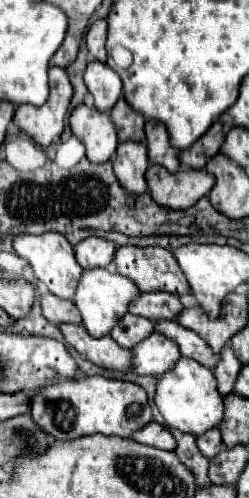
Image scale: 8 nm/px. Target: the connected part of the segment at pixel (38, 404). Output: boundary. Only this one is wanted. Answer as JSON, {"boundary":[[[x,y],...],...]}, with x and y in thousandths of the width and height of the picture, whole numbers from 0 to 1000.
{"boundary":[[[325,751],[309,755],[309,763],[229,763],[229,771],[213,771],[205,779],[165,779],[165,787],[133,795],[124,831],[149,843],[149,851],[165,851],[165,859],[181,859],[221,884],[301,884],[357,871],[430,871],[430,876],[462,871],[486,880],[526,880],[534,867],[550,867],[550,859],[566,863],[614,843],[590,787],[566,775],[534,767],[438,763],[414,755],[325,755]]]}

